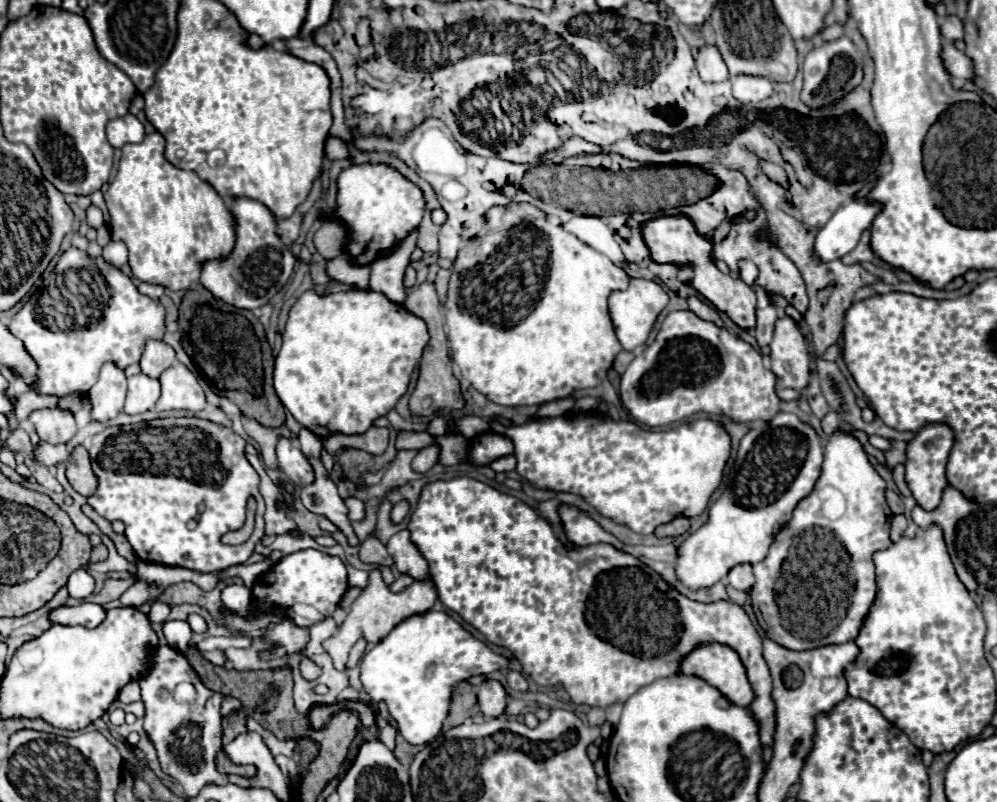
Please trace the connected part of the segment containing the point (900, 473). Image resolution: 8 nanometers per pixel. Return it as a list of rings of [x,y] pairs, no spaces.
[[[903,464],[897,465],[892,470],[892,475],[894,482],[896,482],[896,486],[898,486],[898,490],[900,490],[900,494],[902,496],[910,496],[910,490],[908,490],[908,486],[905,480],[905,467]]]

